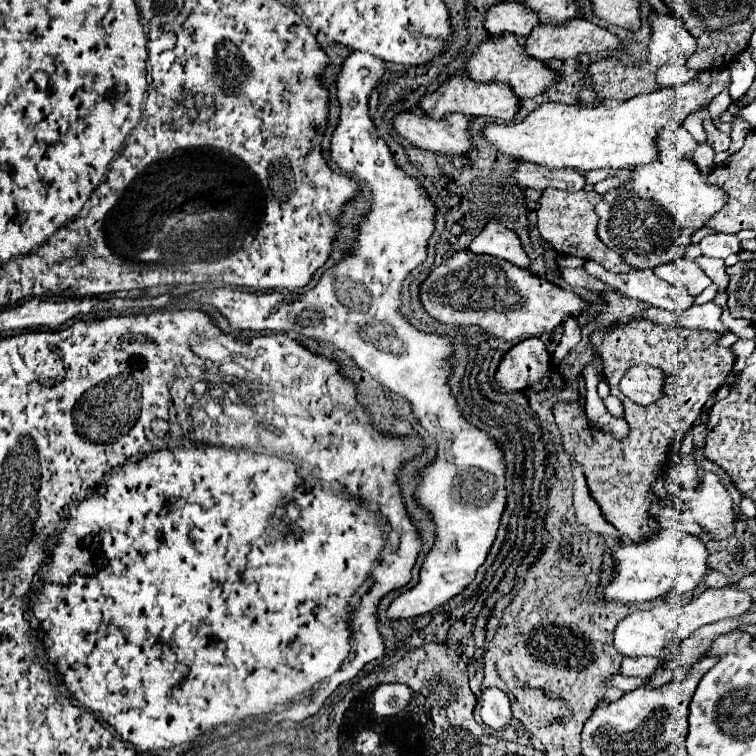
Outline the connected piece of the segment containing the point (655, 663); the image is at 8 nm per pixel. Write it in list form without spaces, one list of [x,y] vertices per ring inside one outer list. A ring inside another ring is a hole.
[[[635,656],[635,658],[623,658],[621,674],[625,676],[651,676],[661,666],[659,658],[647,658],[647,656]]]

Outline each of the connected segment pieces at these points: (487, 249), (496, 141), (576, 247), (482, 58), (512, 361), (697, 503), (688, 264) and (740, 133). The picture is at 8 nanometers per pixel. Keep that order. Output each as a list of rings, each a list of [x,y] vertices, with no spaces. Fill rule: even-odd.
[[[489,222],[485,230],[471,242],[469,250],[473,254],[489,254],[509,260],[519,268],[527,268],[531,264],[527,252],[521,246],[519,236],[499,222]]]
[[[719,68],[711,72],[711,84],[705,86],[699,80],[675,86],[675,88],[661,88],[651,94],[639,94],[633,100],[627,102],[615,102],[611,104],[599,104],[599,106],[569,106],[559,102],[545,102],[535,112],[531,112],[523,122],[515,124],[489,124],[485,128],[485,138],[503,154],[513,156],[517,160],[525,160],[537,166],[545,166],[549,170],[553,168],[573,168],[573,170],[595,170],[595,168],[637,168],[643,164],[649,164],[657,158],[657,136],[661,130],[675,130],[679,124],[685,122],[685,118],[703,106],[707,106],[719,92],[727,90],[731,84],[731,74],[727,68]]]
[[[545,190],[543,196],[541,196],[541,206],[537,210],[537,216],[539,216],[539,222],[537,222],[537,228],[543,236],[545,242],[549,242],[555,252],[559,254],[565,254],[565,256],[581,256],[585,260],[595,260],[599,264],[603,264],[603,268],[607,268],[609,272],[631,272],[631,266],[621,260],[613,250],[609,250],[601,240],[599,236],[595,234],[595,228],[597,228],[597,214],[595,214],[595,204],[601,200],[603,196],[597,194],[595,190],[591,192],[585,192],[585,190],[579,190],[579,192],[563,192],[563,190]]]
[[[499,36],[499,38],[489,38],[483,42],[477,50],[477,54],[467,60],[467,72],[473,80],[477,82],[505,82],[509,84],[519,98],[535,98],[543,94],[547,88],[551,88],[557,82],[557,72],[551,70],[545,62],[529,56],[517,36]]]
[[[527,338],[513,346],[501,360],[495,380],[505,390],[523,390],[543,378],[555,380],[551,356],[539,338]]]
[[[703,472],[701,486],[685,506],[707,530],[711,539],[727,539],[735,532],[737,514],[733,510],[733,500],[717,474]]]
[[[687,258],[657,266],[655,274],[673,286],[679,286],[679,284],[685,286],[689,290],[689,294],[693,294],[693,296],[701,294],[711,284],[707,274],[693,260],[687,260]]]
[[[731,104],[729,112],[735,116],[735,120],[731,122],[731,146],[729,146],[729,154],[735,154],[739,148],[743,148],[743,140],[747,138],[747,132],[751,130],[751,126],[745,120],[739,120],[739,110]]]

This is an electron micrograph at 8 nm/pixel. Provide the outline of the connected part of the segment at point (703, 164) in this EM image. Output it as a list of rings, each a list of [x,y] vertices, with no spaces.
[[[699,144],[697,150],[695,150],[695,156],[693,156],[693,162],[695,162],[695,166],[697,166],[703,174],[707,174],[707,172],[711,172],[711,168],[715,168],[713,158],[715,158],[713,148],[707,146],[707,144]]]

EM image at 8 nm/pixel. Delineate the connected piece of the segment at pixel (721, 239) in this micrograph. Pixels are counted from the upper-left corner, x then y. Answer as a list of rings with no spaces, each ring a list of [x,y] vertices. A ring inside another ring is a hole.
[[[713,234],[699,242],[703,256],[711,258],[727,258],[729,254],[737,254],[741,250],[739,240],[735,234]]]

